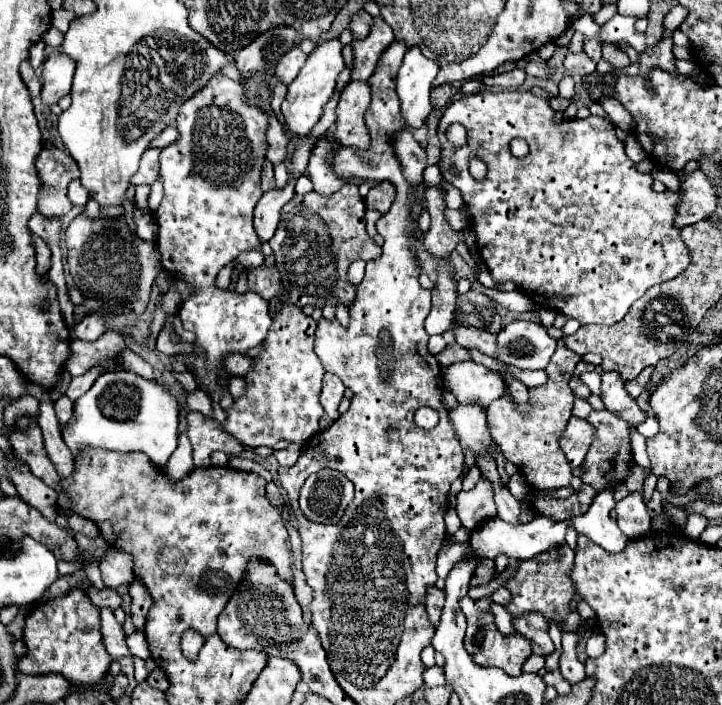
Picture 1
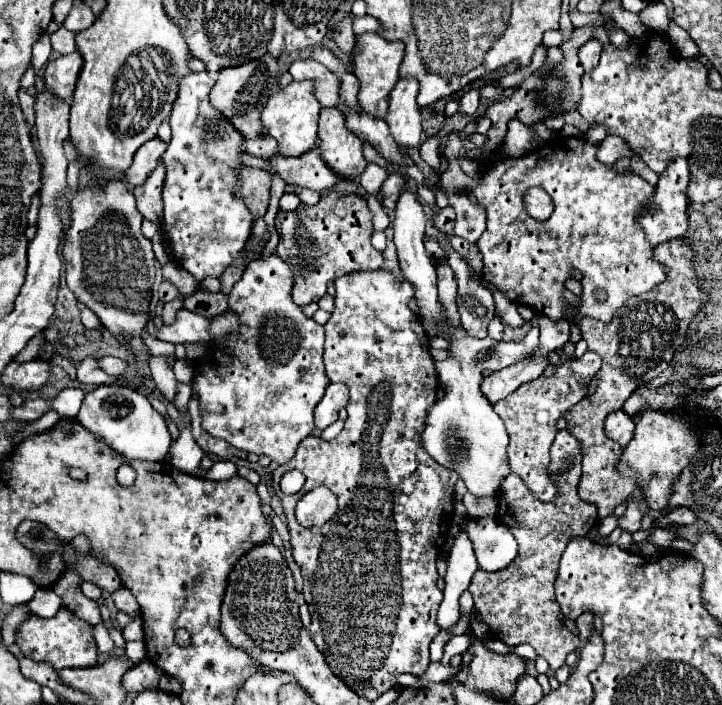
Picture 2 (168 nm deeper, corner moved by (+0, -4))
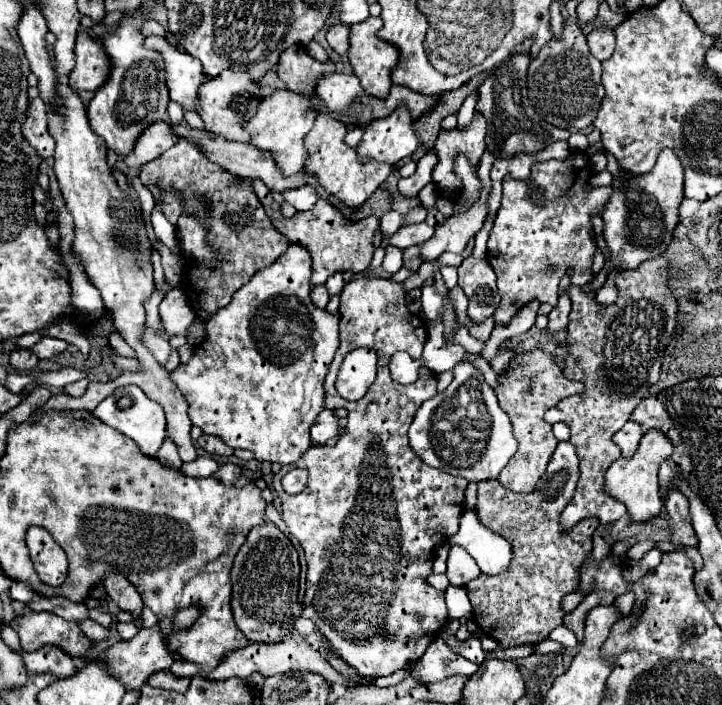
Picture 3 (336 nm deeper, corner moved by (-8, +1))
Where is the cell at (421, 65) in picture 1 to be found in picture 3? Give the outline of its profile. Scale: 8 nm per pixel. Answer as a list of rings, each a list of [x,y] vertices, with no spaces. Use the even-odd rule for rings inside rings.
[[[397,109],[391,117],[387,117],[385,121],[373,121],[371,125],[365,127],[363,139],[357,145],[357,155],[359,159],[373,159],[373,161],[381,161],[381,163],[389,163],[395,165],[397,161],[401,161],[403,157],[409,157],[415,153],[419,141],[415,137],[413,131],[413,121],[411,117],[407,117],[407,109]]]

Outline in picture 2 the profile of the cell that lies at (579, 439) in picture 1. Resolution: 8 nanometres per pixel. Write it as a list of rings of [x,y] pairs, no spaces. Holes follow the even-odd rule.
[[[563,428],[551,444],[551,474],[555,478],[555,484],[559,486],[559,496],[555,502],[545,503],[536,500],[522,479],[515,473],[509,474],[501,482],[501,488],[499,488],[501,500],[499,500],[499,508],[497,508],[497,520],[503,522],[505,526],[509,526],[509,530],[515,534],[515,538],[519,542],[519,556],[505,570],[499,570],[499,572],[477,570],[469,590],[475,598],[475,608],[481,612],[483,620],[491,628],[489,632],[493,636],[497,636],[501,642],[505,642],[507,646],[517,646],[523,642],[531,644],[537,650],[537,654],[541,654],[549,662],[549,676],[555,676],[555,672],[565,664],[567,654],[577,650],[581,644],[579,636],[575,632],[571,632],[569,626],[561,626],[563,612],[557,604],[555,590],[553,590],[559,560],[561,560],[561,554],[571,538],[583,536],[593,526],[597,526],[595,504],[589,504],[577,496],[577,482],[579,482],[579,474],[581,474],[581,446],[579,446],[579,440],[567,428]]]

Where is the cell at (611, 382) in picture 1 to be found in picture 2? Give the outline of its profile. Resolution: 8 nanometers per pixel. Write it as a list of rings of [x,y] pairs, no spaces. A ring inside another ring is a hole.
[[[623,410],[611,412],[605,418],[605,430],[611,438],[615,438],[615,442],[619,442],[621,446],[627,446],[633,438],[633,432],[635,432],[635,418],[625,414]]]

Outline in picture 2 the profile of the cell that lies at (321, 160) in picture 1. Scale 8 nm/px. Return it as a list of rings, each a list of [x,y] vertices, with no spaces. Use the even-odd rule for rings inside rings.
[[[295,188],[295,194],[301,198],[303,204],[315,204],[315,202],[319,202],[319,198],[321,198],[321,192],[309,190],[309,188]]]

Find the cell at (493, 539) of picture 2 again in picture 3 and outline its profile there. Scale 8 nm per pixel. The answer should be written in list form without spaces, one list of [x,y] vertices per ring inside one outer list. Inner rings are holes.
[[[471,509],[461,515],[459,531],[449,537],[449,545],[461,545],[487,575],[505,571],[513,557],[511,543],[505,537],[499,537],[497,533],[491,533],[487,527],[483,527]]]

